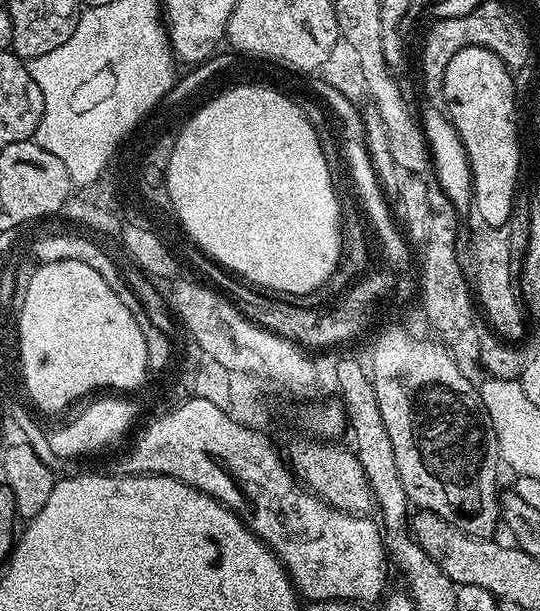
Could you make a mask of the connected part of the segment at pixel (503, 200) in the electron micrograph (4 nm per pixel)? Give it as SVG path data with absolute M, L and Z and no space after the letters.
M466 47L461 53L453 53L449 65L445 65L442 102L447 103L445 114L461 137L467 160L471 166L471 190L473 211L486 222L504 224L513 210L517 196L515 186L519 183L519 123L515 120L515 83L512 72L493 53L484 47Z

